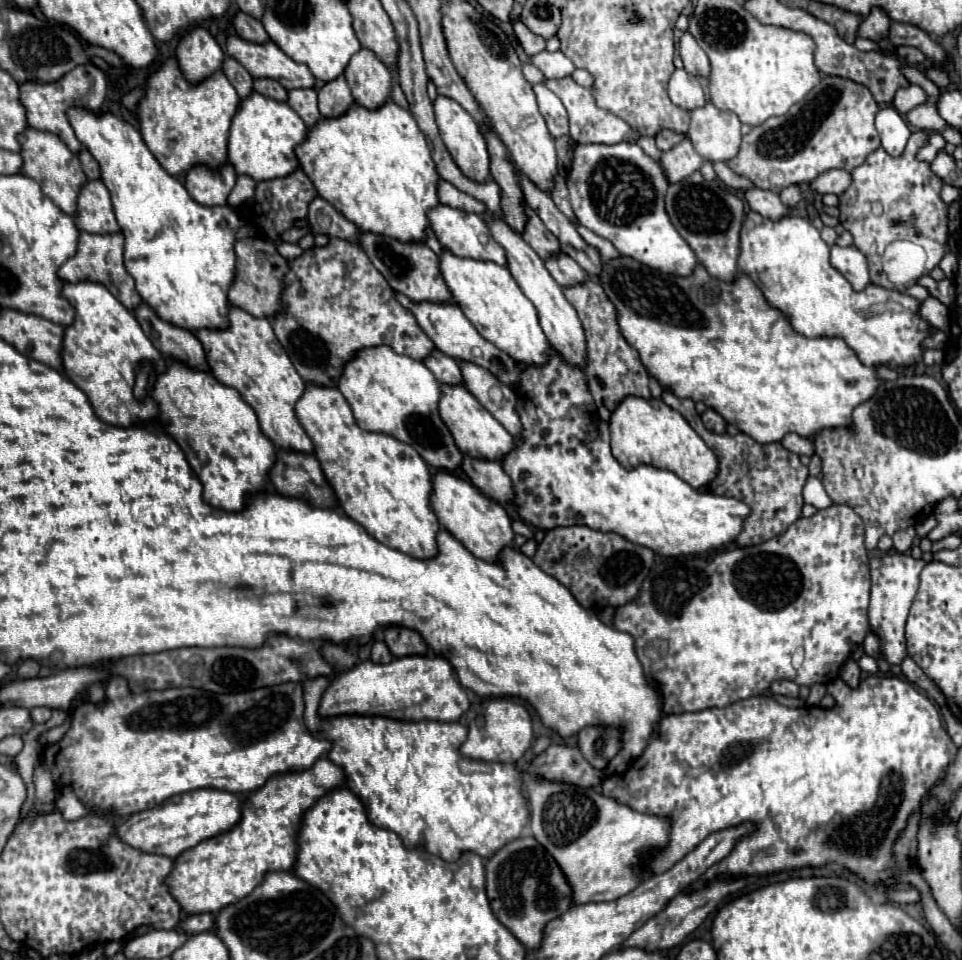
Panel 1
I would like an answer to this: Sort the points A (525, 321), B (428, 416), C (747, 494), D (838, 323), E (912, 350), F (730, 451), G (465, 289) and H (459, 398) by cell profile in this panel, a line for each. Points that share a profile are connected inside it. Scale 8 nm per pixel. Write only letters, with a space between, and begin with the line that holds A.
A G
B
C F
D E
H

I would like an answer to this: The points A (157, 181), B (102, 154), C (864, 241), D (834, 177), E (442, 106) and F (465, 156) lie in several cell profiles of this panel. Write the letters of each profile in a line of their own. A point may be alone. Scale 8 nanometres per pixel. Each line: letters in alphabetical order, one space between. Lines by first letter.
A B
C
D
E F

